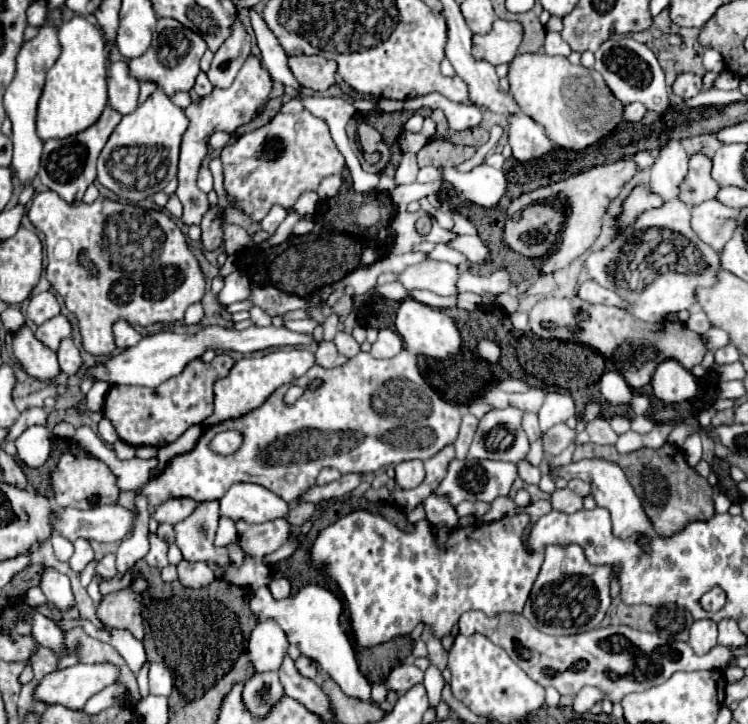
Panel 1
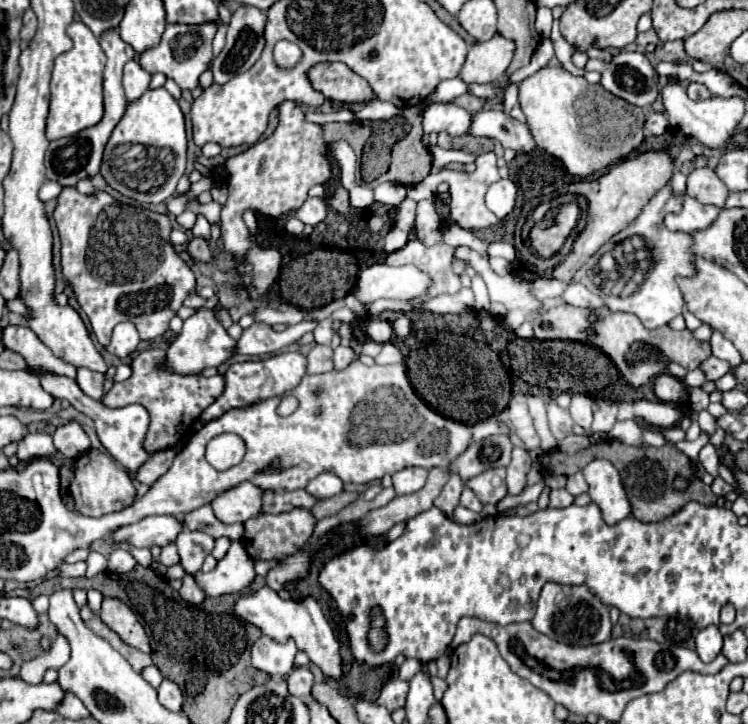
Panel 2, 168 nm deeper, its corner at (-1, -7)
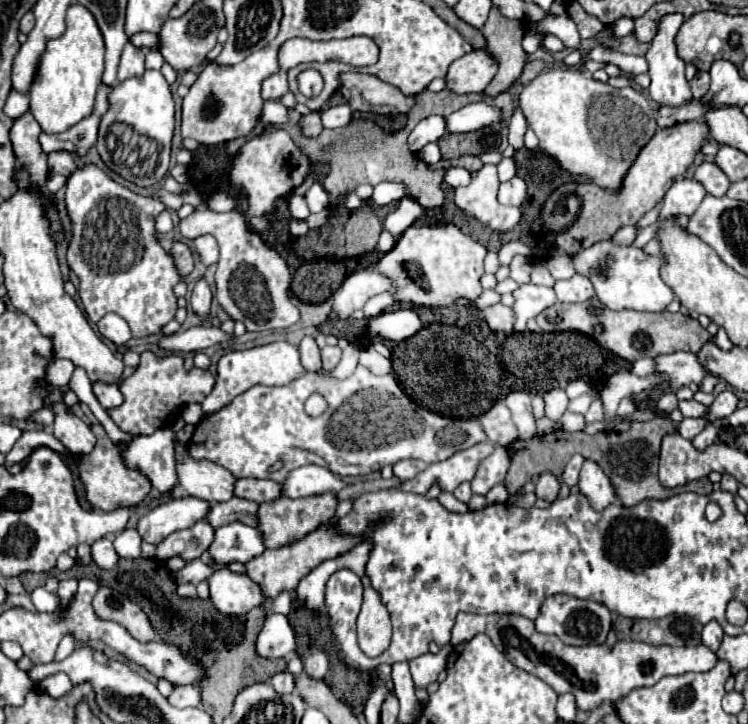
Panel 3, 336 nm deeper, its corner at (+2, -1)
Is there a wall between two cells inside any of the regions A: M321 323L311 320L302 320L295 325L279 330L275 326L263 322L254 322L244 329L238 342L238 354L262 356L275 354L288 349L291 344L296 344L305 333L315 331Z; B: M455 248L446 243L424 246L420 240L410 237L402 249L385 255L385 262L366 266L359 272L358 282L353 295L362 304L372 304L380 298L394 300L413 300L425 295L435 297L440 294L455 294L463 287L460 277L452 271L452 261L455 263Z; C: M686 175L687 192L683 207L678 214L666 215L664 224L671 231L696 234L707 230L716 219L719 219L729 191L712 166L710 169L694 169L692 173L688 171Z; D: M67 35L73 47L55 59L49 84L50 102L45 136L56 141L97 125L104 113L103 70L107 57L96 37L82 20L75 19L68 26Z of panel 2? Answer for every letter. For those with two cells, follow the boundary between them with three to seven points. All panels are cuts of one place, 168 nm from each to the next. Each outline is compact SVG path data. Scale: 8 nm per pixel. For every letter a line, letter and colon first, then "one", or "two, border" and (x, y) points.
A: one
B: two, border (384, 263), (391, 265), (411, 263), (423, 270), (433, 281), (426, 294)
C: two, border (686, 194), (703, 204), (720, 208)
D: one

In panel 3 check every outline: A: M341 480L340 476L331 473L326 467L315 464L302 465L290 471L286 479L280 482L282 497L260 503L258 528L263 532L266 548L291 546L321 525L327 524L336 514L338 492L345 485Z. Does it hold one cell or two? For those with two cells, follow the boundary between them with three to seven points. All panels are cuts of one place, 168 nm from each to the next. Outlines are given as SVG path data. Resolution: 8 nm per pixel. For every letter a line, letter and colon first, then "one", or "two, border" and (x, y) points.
A: two, border (337, 492), (328, 490), (296, 498), (282, 496)

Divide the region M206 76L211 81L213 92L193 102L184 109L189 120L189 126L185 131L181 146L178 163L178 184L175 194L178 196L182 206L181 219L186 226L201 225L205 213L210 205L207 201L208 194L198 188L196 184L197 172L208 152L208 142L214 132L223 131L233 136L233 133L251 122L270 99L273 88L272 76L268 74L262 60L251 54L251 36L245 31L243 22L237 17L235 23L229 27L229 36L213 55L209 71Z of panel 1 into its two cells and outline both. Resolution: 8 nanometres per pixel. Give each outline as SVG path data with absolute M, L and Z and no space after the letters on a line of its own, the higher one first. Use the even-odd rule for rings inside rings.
M237 17L229 27L229 36L213 55L206 76L216 88L229 88L251 54L251 36Z
M253 54L247 57L241 71L229 88L213 88L213 92L200 98L198 102L193 102L184 109L185 115L189 120L189 126L185 131L181 146L180 157L178 163L178 184L175 194L178 196L182 206L183 214L181 219L186 226L201 225L201 221L205 213L208 212L210 205L207 201L208 194L198 188L196 184L197 172L202 165L202 161L208 152L208 142L210 136L214 132L223 131L233 136L233 133L243 126L251 122L265 106L270 99L271 90L273 88L272 76L268 74L262 60Z

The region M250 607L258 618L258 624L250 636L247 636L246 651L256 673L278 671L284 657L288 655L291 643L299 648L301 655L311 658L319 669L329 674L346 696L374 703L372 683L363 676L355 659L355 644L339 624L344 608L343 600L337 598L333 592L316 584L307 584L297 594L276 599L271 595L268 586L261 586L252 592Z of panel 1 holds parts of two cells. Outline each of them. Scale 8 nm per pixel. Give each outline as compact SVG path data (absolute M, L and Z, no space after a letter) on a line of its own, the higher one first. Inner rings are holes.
M307 584L297 594L276 599L271 595L268 586L261 586L252 592L250 607L258 621L274 620L285 632L288 642L299 648L301 655L311 658L319 669L329 674L346 696L374 703L372 683L363 676L355 659L355 644L351 636L346 634L339 624L344 608L343 600L337 598L333 592L316 584Z
M268 619L258 621L250 636L247 636L246 651L248 651L248 657L253 663L256 673L265 673L267 671L278 671L281 668L284 657L288 655L289 645L285 632L274 620Z

